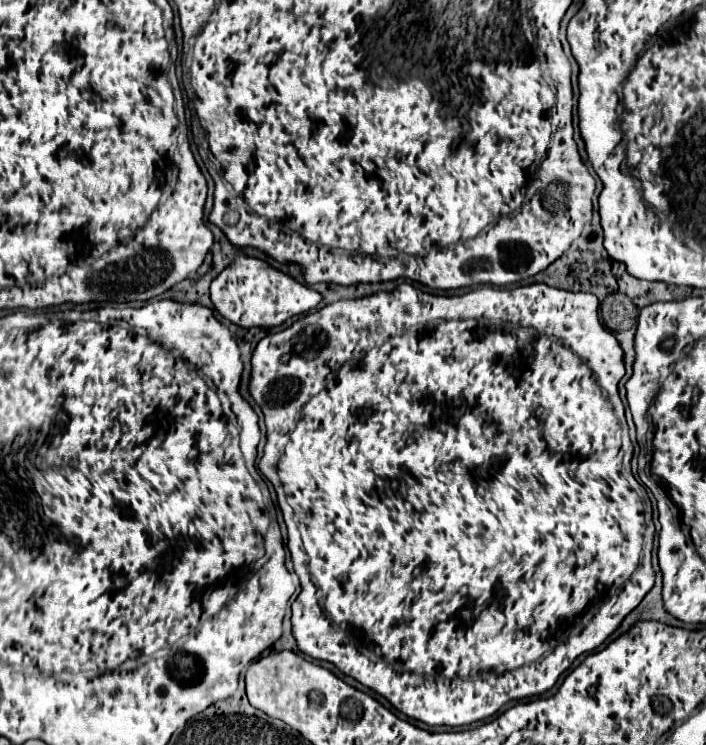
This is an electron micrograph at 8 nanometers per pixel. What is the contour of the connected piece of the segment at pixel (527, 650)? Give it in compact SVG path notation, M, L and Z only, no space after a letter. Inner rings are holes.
M400 284L390 294L378 292L372 296L358 298L358 300L332 302L332 304L320 308L318 312L306 314L304 318L296 320L290 328L268 334L258 342L258 346L252 354L252 374L250 374L250 384L248 384L250 396L262 408L264 424L266 424L266 440L268 440L258 468L272 484L277 494L278 505L288 530L287 547L292 554L294 572L298 574L300 586L302 586L302 592L298 594L296 602L292 604L292 618L290 618L292 636L296 638L298 650L302 654L306 654L314 660L334 664L346 676L352 676L366 688L384 696L398 712L406 714L408 718L420 720L428 726L452 726L454 728L454 726L464 726L464 724L472 724L472 722L490 718L492 714L498 712L498 708L502 708L510 700L530 698L530 696L538 696L538 694L550 690L556 684L558 676L564 670L568 670L570 664L580 654L596 650L620 626L624 616L642 602L642 598L654 586L654 570L650 564L650 552L652 552L655 537L652 504L647 491L638 493L630 486L630 484L636 484L636 486L642 486L642 484L638 484L630 472L632 448L628 446L628 442L624 444L626 420L624 420L624 406L618 396L618 382L624 376L624 352L622 352L618 340L612 334L608 334L608 330L600 324L599 308L600 302L594 294L566 292L566 290L552 288L548 284L528 284L528 286L518 286L513 289L483 286L472 289L466 294L460 294L460 296L434 296L434 294L416 290L410 284Z

